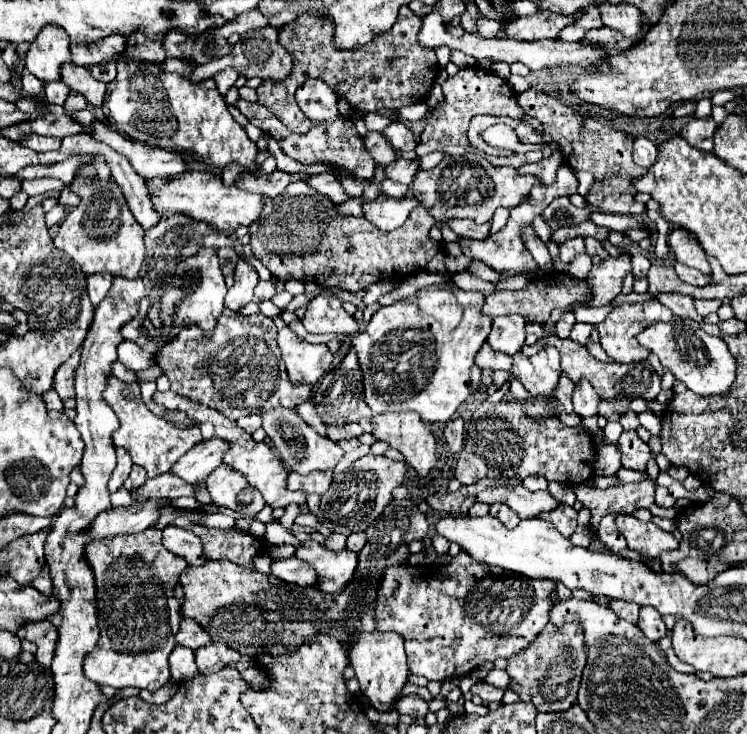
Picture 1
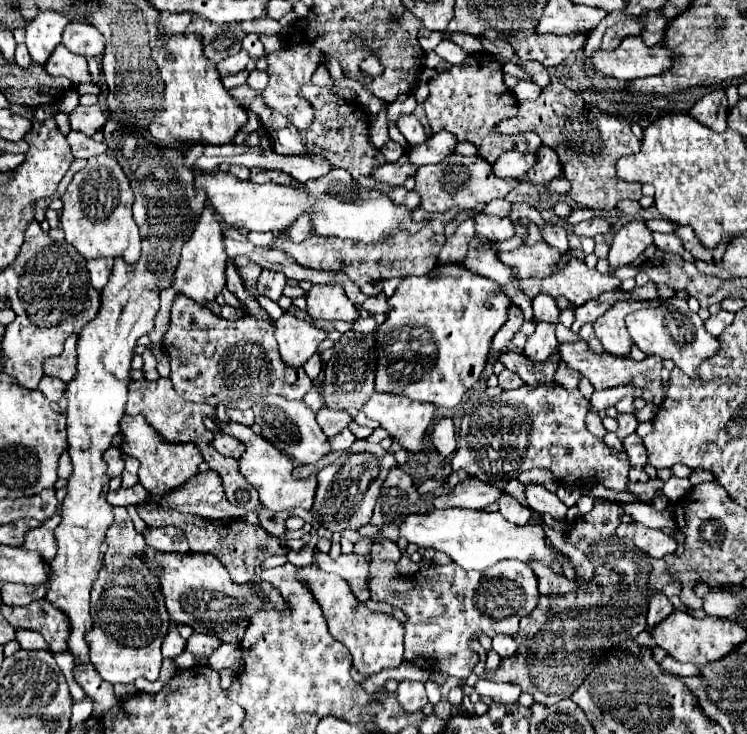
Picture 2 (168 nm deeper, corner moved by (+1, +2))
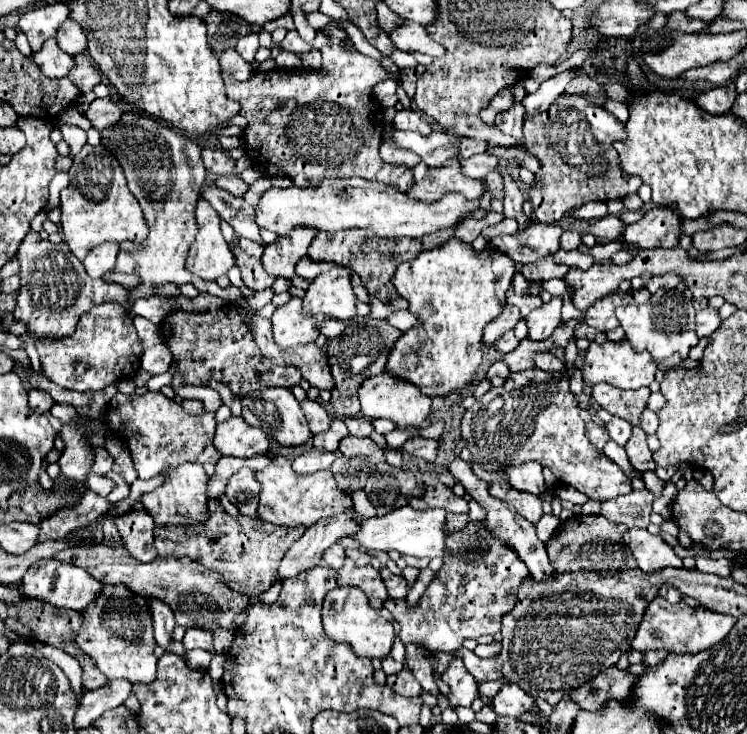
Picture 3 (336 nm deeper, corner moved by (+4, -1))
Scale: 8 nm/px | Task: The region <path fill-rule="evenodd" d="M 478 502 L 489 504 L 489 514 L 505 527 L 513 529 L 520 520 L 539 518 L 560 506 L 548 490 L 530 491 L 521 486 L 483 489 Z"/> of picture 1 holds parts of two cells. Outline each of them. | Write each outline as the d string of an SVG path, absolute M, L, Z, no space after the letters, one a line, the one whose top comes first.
M523 485L483 489L480 493L477 493L477 500L489 505L495 503L505 504L519 515L520 520L542 517L543 513L552 513L552 510L560 506L559 500L555 499L548 490L530 491L525 489Z
M501 503L489 505L489 514L497 518L505 527L513 529L517 527L520 522L519 515L514 513L509 506Z

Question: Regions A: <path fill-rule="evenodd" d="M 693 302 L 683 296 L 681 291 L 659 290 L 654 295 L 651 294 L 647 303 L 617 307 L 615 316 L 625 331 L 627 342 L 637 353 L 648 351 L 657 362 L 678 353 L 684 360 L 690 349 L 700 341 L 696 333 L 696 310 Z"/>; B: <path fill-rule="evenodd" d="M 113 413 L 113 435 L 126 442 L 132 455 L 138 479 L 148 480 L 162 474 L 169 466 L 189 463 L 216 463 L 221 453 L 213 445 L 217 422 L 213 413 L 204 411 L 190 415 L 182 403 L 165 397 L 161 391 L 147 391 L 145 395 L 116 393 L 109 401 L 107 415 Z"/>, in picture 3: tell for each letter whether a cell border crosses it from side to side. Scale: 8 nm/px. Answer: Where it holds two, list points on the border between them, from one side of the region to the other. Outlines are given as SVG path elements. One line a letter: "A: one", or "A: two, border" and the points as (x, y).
A: one
B: one

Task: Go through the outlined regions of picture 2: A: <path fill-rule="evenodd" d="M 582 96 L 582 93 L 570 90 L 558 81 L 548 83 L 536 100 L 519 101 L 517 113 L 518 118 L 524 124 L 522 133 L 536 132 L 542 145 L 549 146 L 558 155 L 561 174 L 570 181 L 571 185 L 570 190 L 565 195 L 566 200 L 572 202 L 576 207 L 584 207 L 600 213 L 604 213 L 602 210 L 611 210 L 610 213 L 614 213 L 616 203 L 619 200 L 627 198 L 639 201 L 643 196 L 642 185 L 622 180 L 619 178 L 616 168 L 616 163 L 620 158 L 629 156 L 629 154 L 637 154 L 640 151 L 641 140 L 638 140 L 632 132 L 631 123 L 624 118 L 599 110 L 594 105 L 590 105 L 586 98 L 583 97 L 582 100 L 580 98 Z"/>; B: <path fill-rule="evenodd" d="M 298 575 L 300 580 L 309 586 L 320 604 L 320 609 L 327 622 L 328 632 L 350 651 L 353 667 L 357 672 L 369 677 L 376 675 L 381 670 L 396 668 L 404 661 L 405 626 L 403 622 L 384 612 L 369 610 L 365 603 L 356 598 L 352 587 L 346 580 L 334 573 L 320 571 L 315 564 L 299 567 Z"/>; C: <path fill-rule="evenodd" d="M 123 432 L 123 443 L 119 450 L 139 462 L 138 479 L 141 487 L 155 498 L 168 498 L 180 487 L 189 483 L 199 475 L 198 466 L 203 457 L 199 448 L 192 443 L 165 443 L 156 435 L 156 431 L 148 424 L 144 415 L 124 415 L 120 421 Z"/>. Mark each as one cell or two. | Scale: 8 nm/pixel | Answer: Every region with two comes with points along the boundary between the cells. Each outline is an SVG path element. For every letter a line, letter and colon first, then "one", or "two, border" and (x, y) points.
A: one
B: one
C: one

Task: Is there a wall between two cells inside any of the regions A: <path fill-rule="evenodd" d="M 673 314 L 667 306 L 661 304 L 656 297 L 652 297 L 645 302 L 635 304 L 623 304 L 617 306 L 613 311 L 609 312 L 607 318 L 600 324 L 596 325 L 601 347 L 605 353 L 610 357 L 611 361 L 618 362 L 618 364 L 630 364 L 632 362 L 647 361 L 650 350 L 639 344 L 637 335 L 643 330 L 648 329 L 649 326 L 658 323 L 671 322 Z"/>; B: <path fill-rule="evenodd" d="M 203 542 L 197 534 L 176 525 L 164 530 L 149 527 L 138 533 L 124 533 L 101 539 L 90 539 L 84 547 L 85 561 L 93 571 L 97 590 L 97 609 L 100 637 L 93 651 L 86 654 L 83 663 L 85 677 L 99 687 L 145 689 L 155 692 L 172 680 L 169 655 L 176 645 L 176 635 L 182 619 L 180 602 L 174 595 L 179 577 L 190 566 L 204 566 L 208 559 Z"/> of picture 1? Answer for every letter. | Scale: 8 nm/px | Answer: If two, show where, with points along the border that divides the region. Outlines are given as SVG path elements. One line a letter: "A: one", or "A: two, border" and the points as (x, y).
A: one
B: two, border (163, 530), (162, 541), (164, 547), (180, 555), (188, 566)

